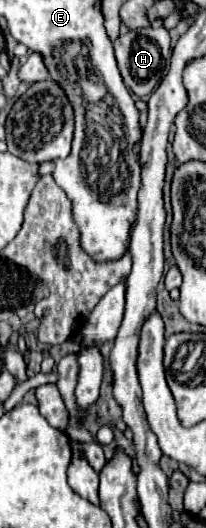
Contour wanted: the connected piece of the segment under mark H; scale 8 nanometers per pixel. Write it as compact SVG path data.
M146 27L146 29L136 29L136 31L128 31L124 35L120 35L114 43L114 51L116 51L116 61L118 61L118 69L122 73L124 83L138 95L150 95L154 91L154 87L160 83L168 59L172 55L172 47L170 47L170 35L164 27Z

